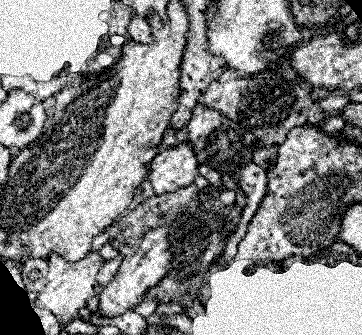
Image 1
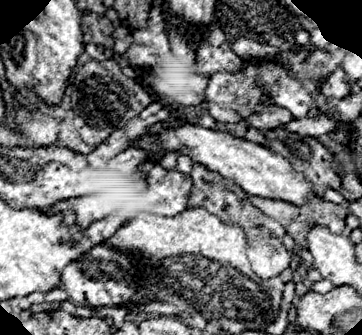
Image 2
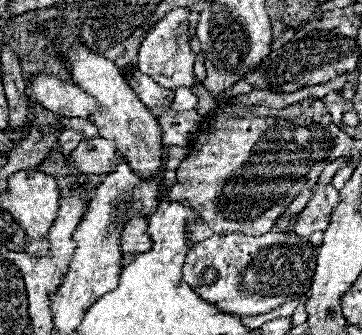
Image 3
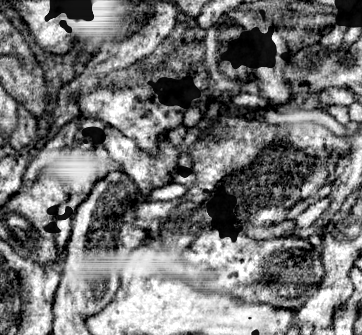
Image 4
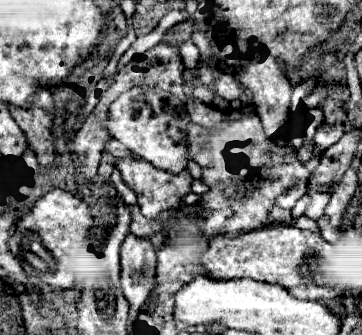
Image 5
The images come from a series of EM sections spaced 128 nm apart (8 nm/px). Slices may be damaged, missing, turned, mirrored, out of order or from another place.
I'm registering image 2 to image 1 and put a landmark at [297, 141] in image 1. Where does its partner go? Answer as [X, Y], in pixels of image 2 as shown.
[129, 61]

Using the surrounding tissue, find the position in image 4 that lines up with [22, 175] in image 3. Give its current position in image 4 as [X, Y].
[22, 164]

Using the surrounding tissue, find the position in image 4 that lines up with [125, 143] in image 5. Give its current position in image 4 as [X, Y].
[127, 139]

